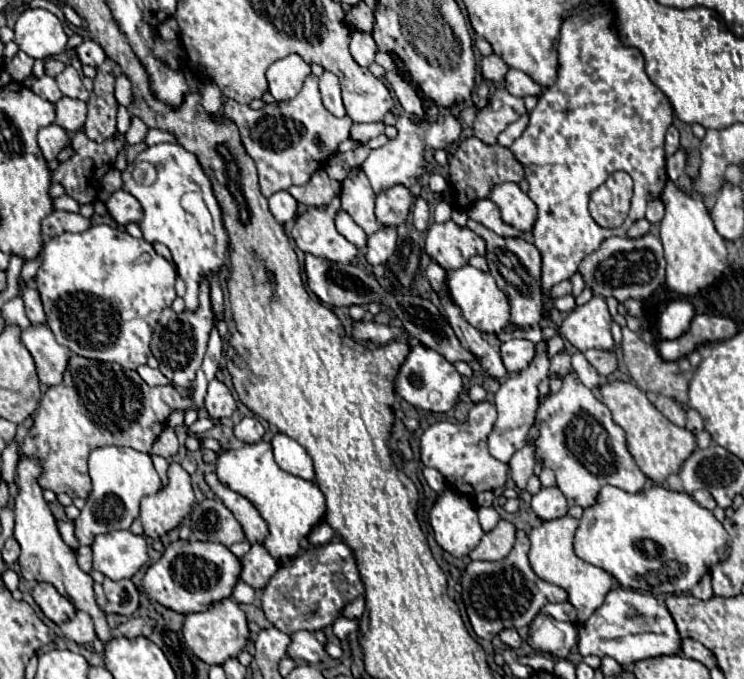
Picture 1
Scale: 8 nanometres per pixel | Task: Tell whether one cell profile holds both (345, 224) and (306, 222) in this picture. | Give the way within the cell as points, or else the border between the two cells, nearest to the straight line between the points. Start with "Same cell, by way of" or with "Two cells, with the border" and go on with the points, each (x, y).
Two cells, with the border (341, 208), (337, 211), (337, 216), (335, 217), (337, 231), (345, 239), (353, 243), (360, 252)

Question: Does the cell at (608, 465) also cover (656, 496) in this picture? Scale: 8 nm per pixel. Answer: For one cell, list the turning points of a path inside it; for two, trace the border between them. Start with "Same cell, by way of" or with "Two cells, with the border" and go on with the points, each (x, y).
Two cells, with the border (585, 508), (595, 503), (597, 493), (605, 485), (618, 487), (627, 493), (640, 493), (644, 490)

